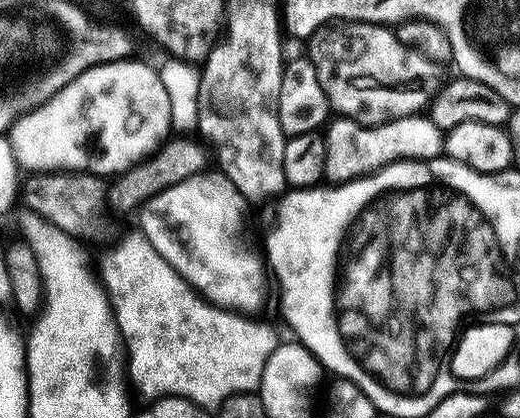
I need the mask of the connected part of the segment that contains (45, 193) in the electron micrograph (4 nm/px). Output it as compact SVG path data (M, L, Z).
M94 173L31 175L21 185L22 198L24 196L27 199L26 204L30 208L42 213L61 231L84 242L97 240L103 229L103 209L105 210L107 205L107 191L108 186L104 178L96 177Z

